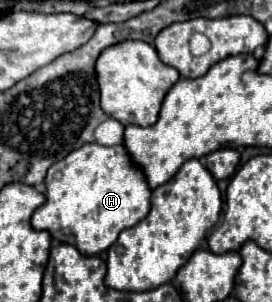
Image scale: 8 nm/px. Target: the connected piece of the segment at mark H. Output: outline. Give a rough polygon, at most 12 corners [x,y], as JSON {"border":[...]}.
{"border":[[86,143],[46,175],[32,227],[82,255],[150,211],[124,145]]}

